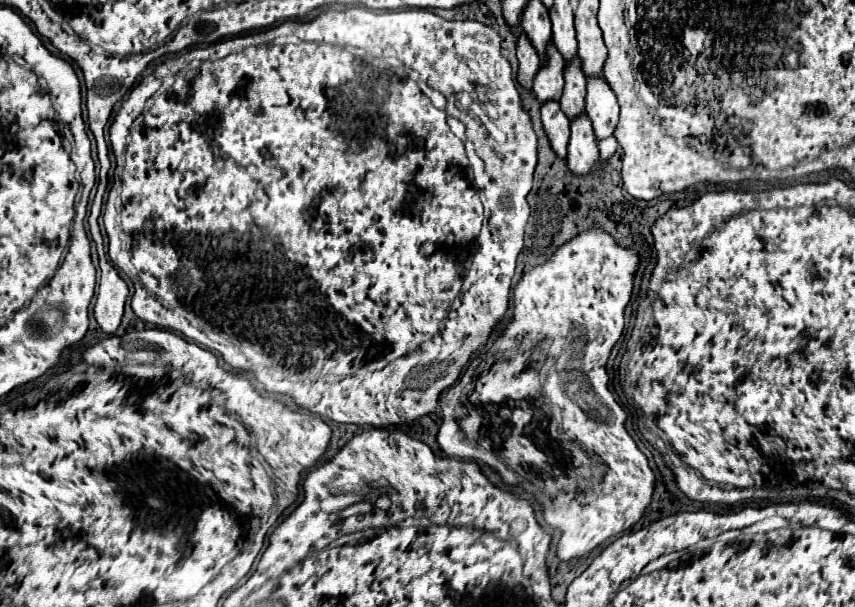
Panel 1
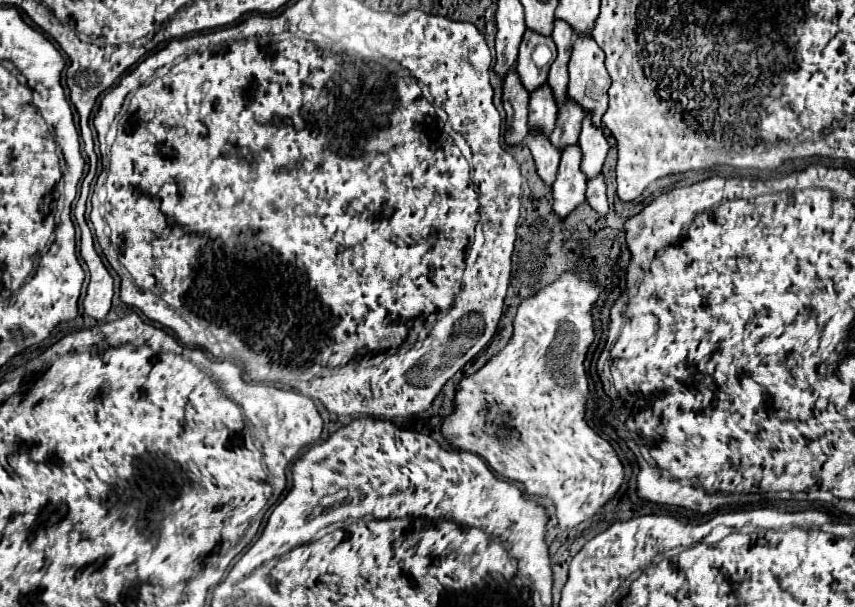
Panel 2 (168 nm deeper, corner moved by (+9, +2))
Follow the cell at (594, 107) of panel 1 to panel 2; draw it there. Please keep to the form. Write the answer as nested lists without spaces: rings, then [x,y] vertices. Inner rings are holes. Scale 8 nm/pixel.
[[[586,113],[582,121],[582,131],[580,131],[580,141],[578,145],[582,147],[584,161],[582,161],[582,171],[586,173],[588,179],[596,177],[602,171],[606,153],[608,153],[608,141],[604,137],[602,127],[592,123],[592,115]]]

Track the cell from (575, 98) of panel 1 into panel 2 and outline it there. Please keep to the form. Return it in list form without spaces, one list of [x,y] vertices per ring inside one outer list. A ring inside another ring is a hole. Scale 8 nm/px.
[[[566,95],[566,101],[562,101],[558,105],[556,127],[550,133],[550,141],[554,141],[554,145],[558,145],[558,149],[578,143],[578,129],[580,129],[582,117],[584,117],[584,111],[580,109],[580,105]]]

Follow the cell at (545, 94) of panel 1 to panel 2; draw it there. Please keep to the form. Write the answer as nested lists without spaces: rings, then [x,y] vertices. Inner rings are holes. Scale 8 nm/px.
[[[544,83],[530,93],[528,109],[530,109],[528,125],[538,127],[548,135],[550,129],[554,129],[554,117],[556,117],[556,111],[558,111],[550,85]]]

